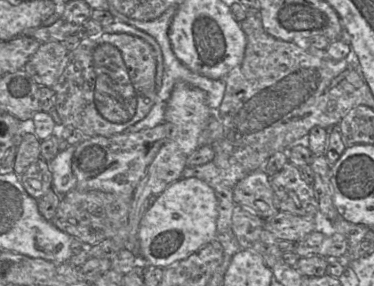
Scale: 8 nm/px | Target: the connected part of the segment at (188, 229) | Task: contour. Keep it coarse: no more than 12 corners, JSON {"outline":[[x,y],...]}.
{"outline":[[181,177],[141,219],[139,256],[166,269],[216,238],[218,202]]}

